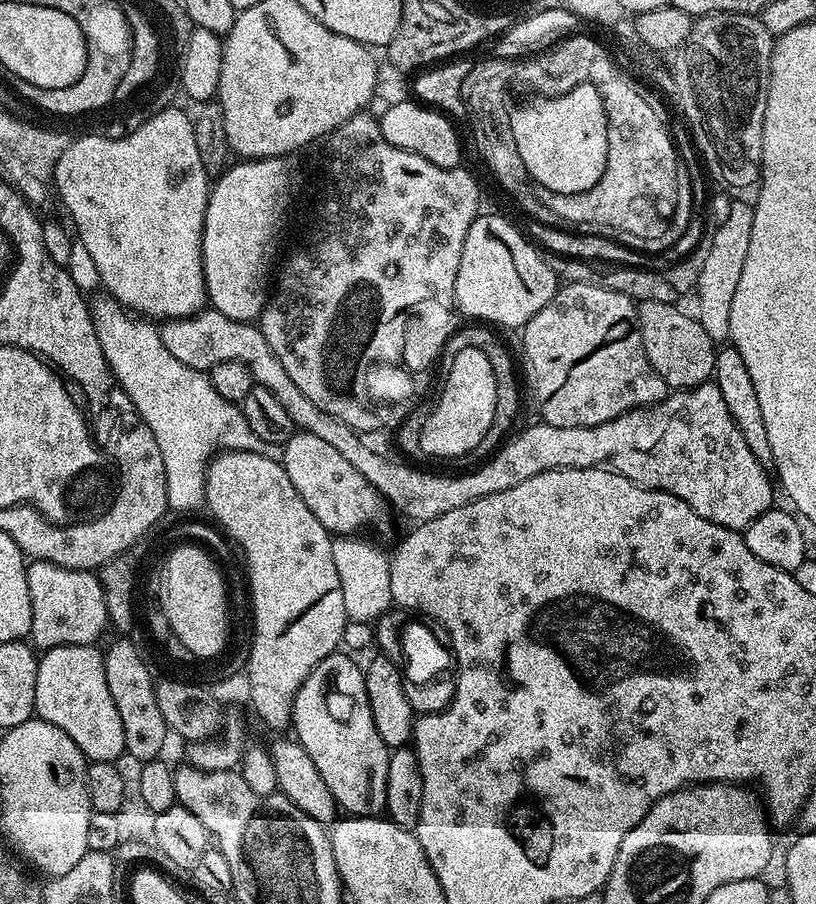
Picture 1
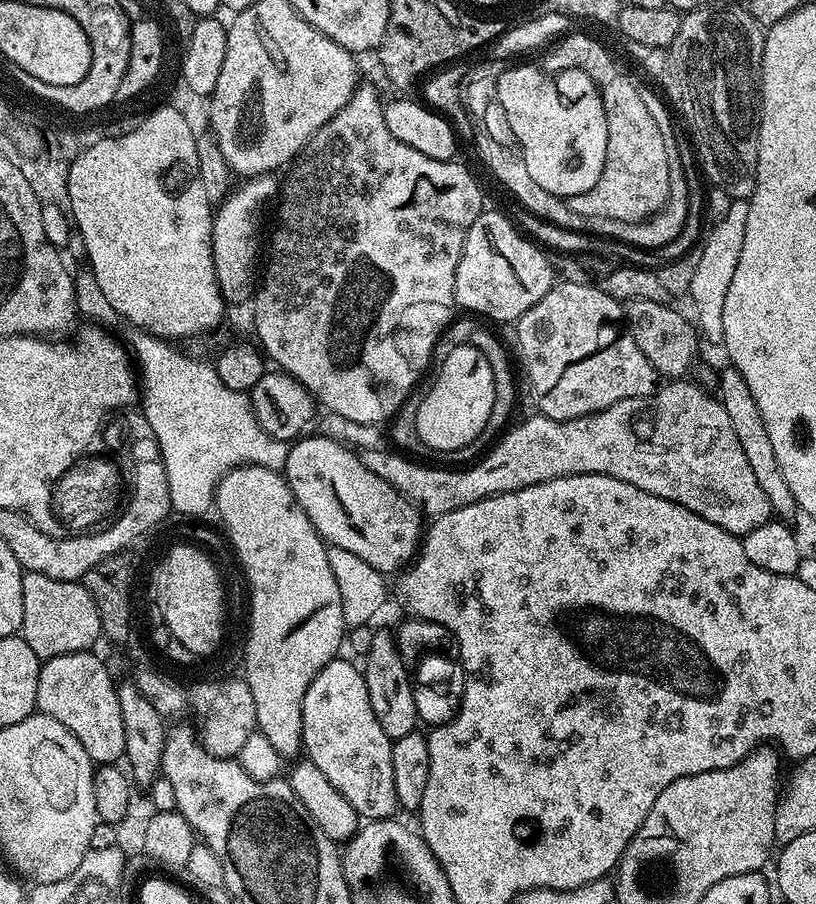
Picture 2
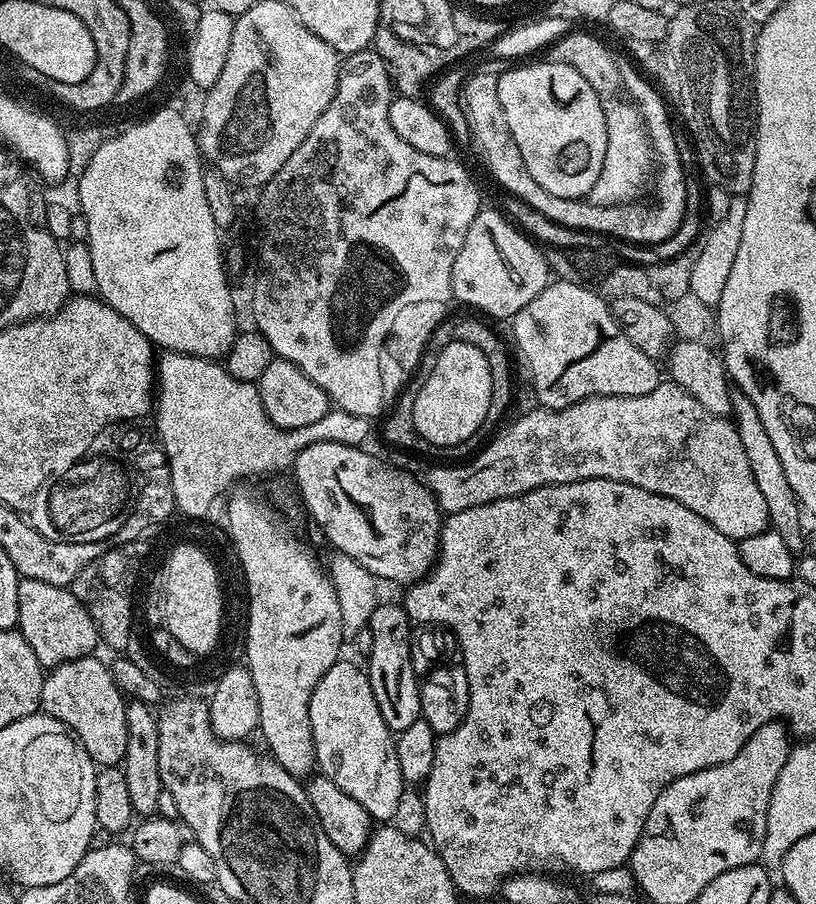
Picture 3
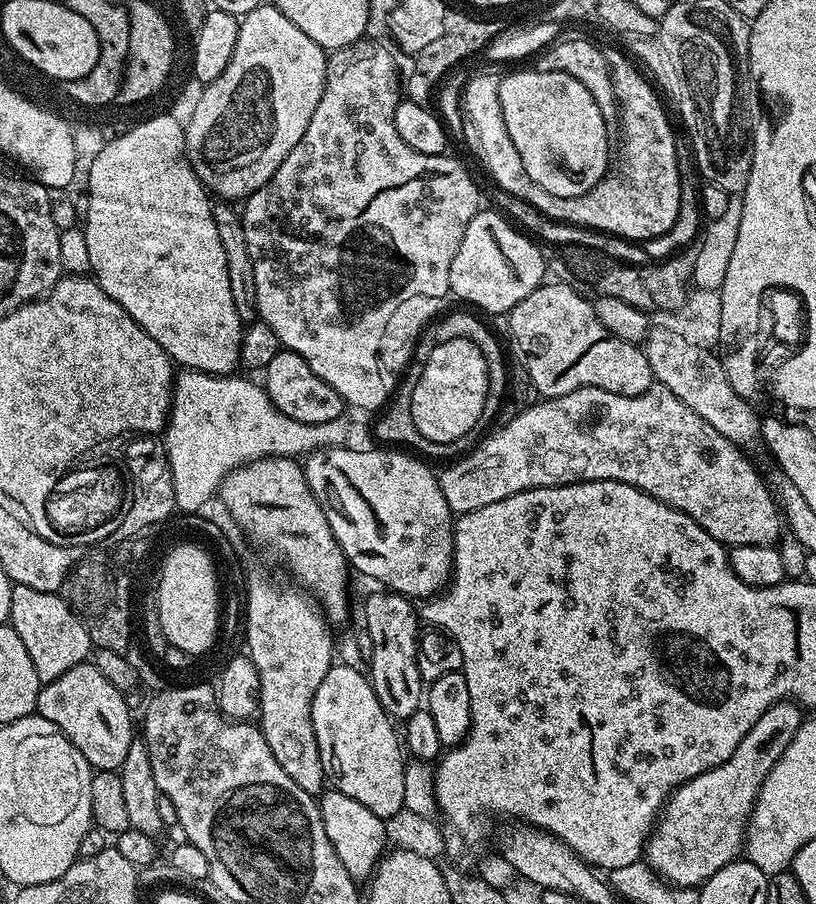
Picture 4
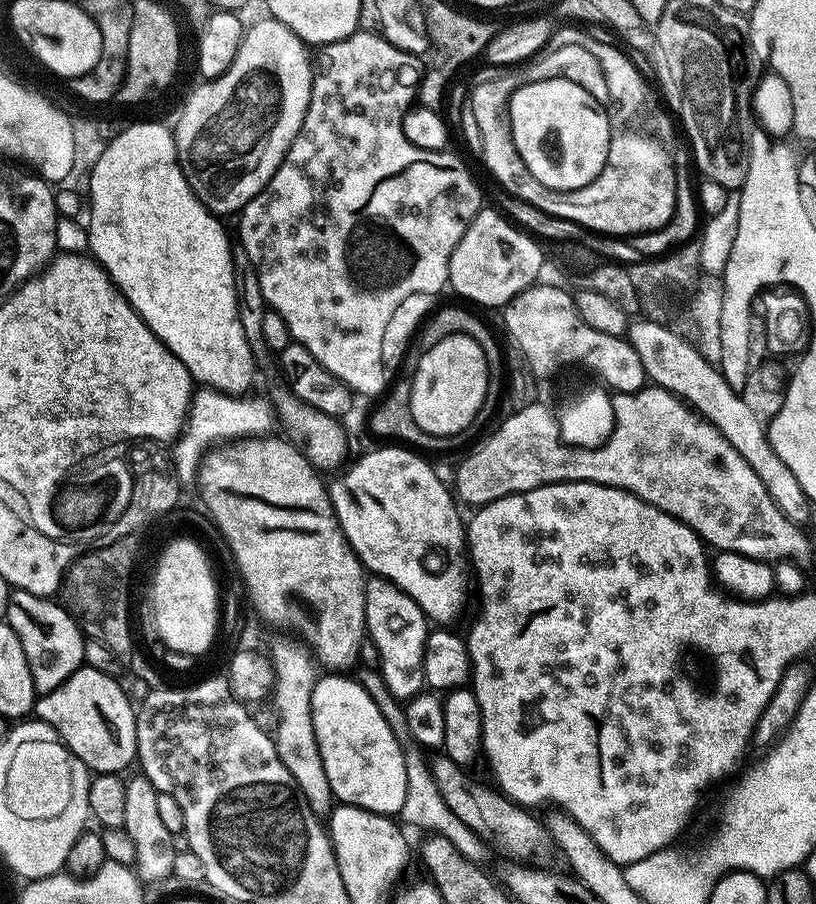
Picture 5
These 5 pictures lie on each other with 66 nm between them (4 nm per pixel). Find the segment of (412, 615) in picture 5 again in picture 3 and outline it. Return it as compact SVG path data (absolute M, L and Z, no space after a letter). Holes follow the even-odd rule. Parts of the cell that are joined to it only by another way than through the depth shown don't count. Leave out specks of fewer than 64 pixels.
M377 603L374 614L370 614L368 629L372 635L370 654L366 657L366 671L370 690L374 690L374 702L382 710L382 722L394 734L406 730L420 714L420 680L412 665L412 645L414 643L414 624L409 620L406 610L399 603Z

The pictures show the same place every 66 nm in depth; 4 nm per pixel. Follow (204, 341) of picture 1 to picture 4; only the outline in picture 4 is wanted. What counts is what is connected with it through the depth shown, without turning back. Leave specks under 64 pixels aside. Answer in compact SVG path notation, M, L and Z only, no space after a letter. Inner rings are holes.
M653 386L637 396L623 396L603 392L600 388L579 388L565 396L544 398L539 402L541 404L532 404L525 412L518 413L509 424L485 435L471 452L453 459L449 463L452 465L439 473L440 489L453 514L482 510L482 506L490 506L490 502L502 502L502 498L535 488L557 488L582 480L613 480L626 482L694 518L694 522L719 544L758 546L775 545L779 541L781 509L777 497L768 493L755 466L740 448L670 390Z

